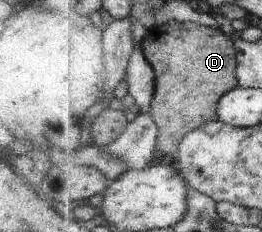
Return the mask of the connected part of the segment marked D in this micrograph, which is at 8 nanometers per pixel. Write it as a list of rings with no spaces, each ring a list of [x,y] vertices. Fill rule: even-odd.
[[[170,20],[146,30],[140,48],[155,71],[155,96],[150,112],[159,127],[157,149],[176,159],[185,135],[201,125],[218,121],[218,102],[239,86],[237,45],[213,23]]]

